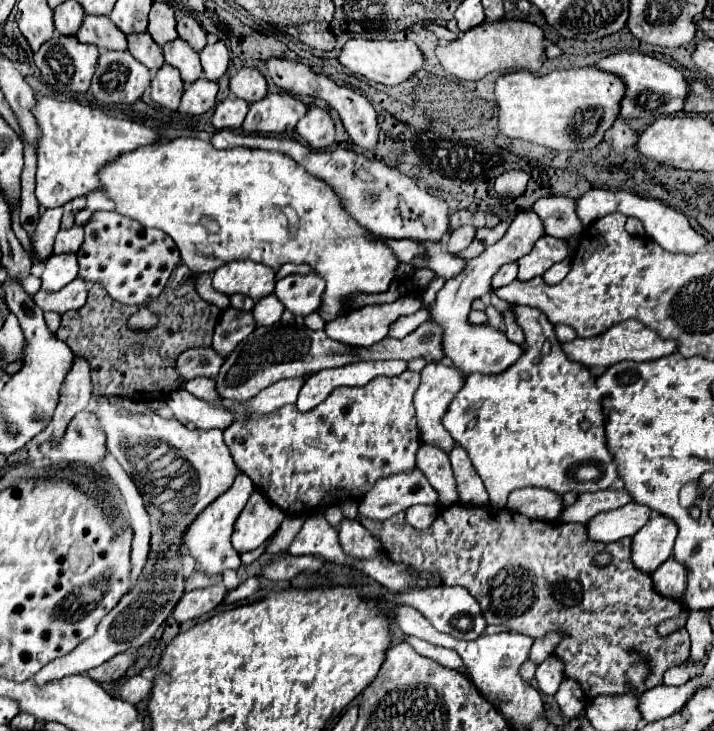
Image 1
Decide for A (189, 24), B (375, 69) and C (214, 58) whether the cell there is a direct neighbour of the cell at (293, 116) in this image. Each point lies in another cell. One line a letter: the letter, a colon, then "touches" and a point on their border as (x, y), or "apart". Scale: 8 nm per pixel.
A: apart
B: apart
C: apart

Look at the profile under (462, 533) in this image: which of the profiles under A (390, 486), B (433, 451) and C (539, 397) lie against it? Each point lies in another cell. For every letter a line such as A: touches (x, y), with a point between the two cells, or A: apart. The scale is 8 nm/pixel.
A: touches (380, 519)
B: touches (450, 505)
C: touches (497, 506)

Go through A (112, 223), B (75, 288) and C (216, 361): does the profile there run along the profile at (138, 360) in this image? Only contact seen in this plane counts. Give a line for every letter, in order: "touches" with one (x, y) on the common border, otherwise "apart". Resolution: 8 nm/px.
A: touches (111, 296)
B: touches (82, 305)
C: touches (179, 356)

